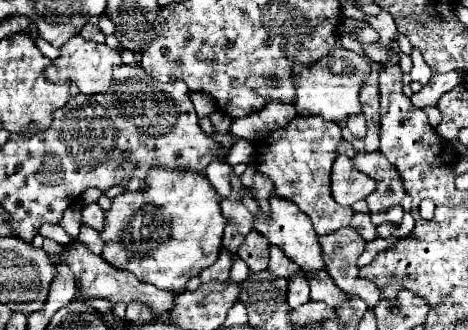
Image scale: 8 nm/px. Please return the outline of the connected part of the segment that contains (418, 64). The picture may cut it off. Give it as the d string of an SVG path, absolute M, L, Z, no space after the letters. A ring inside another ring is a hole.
M413 49L413 53L411 53L411 59L413 59L413 69L411 69L411 79L413 81L419 81L421 85L425 85L425 83L429 83L429 79L431 79L431 75L433 75L433 71L427 67L427 63L423 61L423 55L421 55L421 51L417 51L417 49Z

